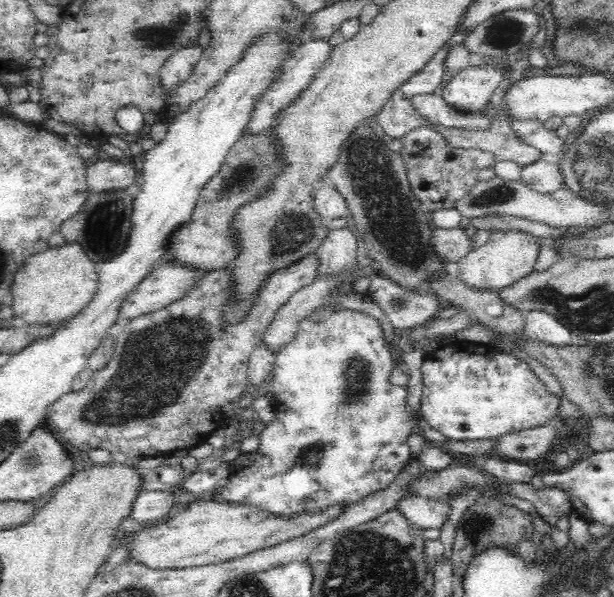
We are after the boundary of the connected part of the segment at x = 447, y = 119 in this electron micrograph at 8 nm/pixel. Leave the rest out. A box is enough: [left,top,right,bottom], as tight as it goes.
[408,94,488,130]

